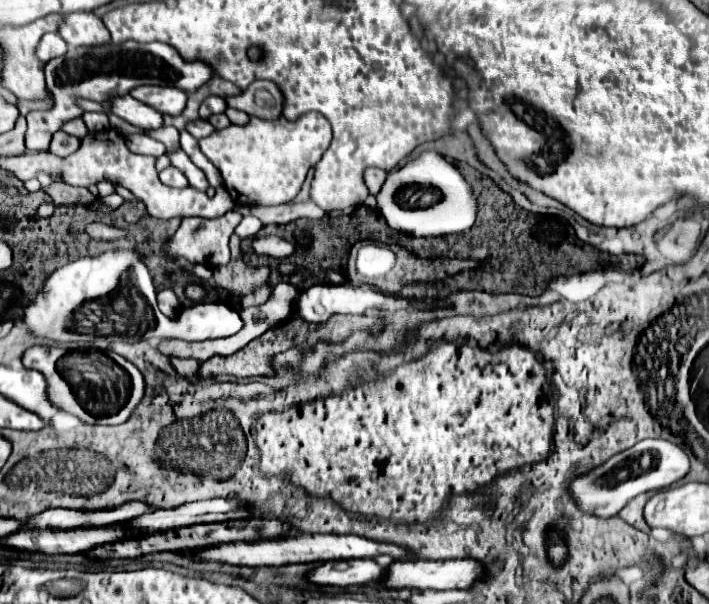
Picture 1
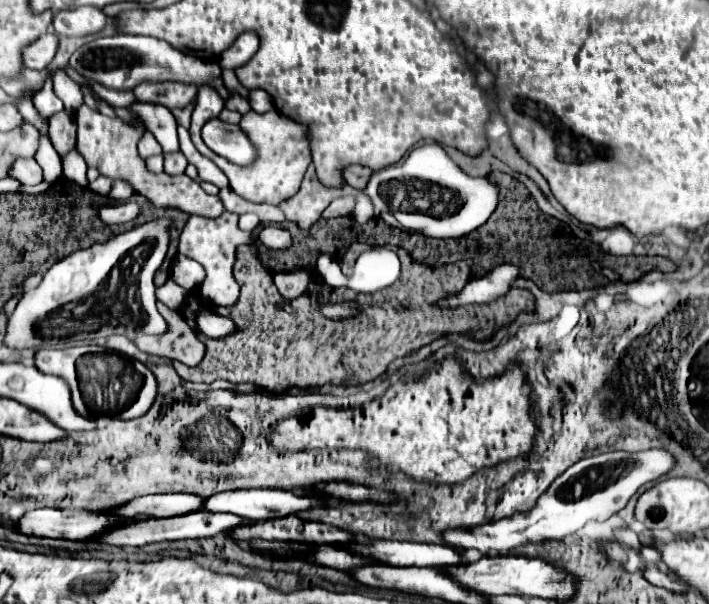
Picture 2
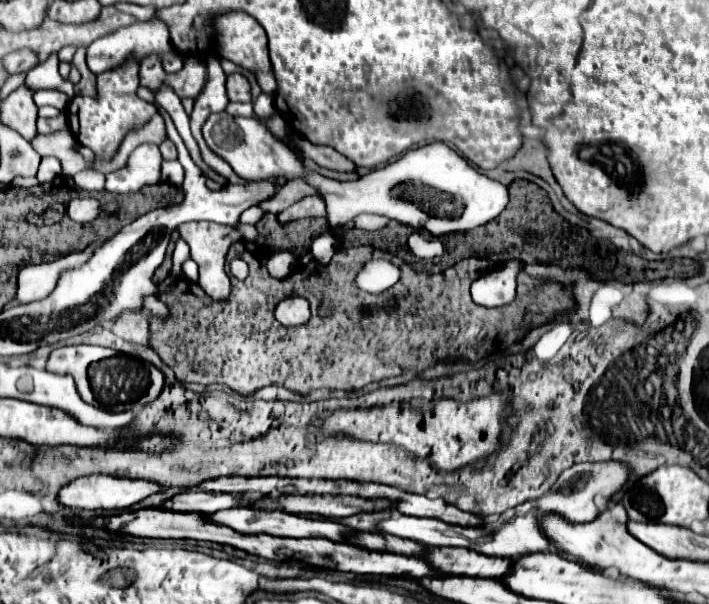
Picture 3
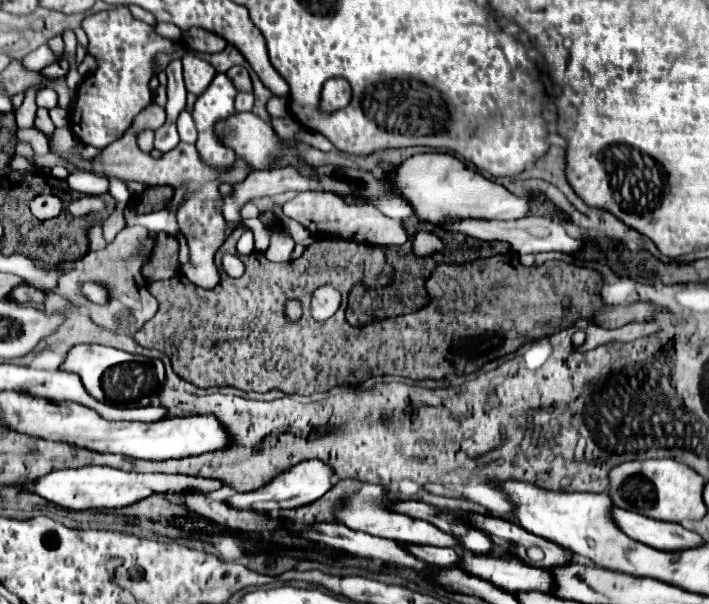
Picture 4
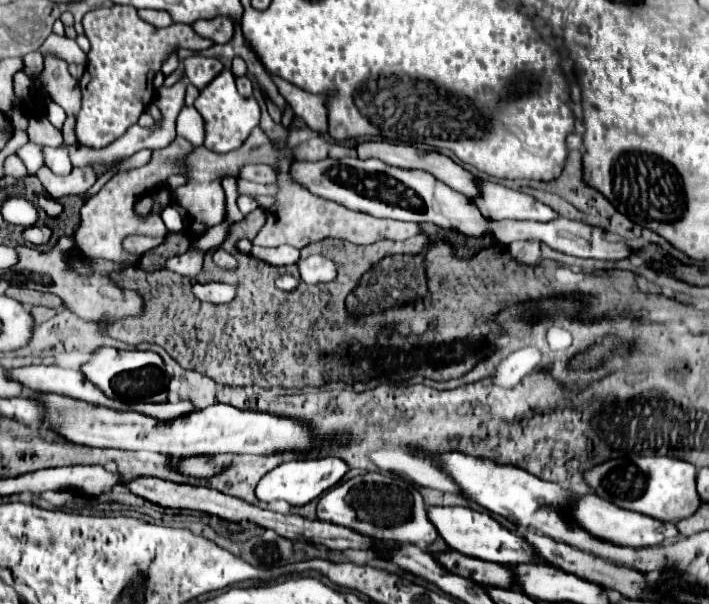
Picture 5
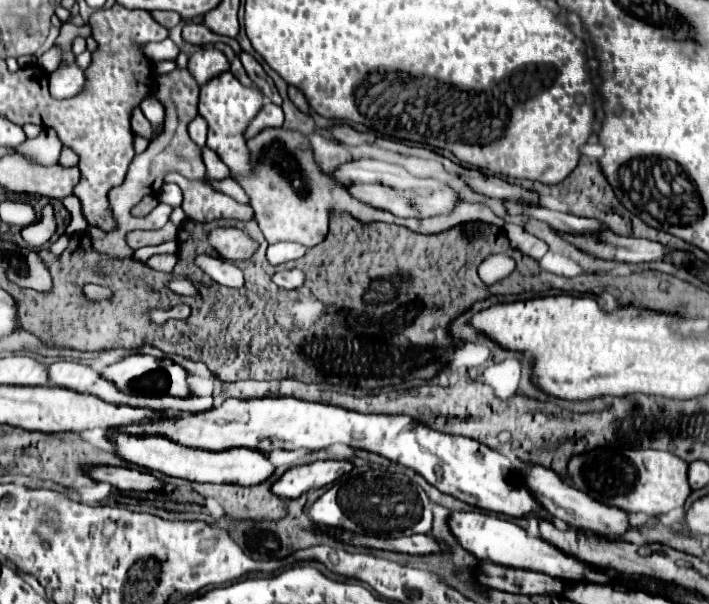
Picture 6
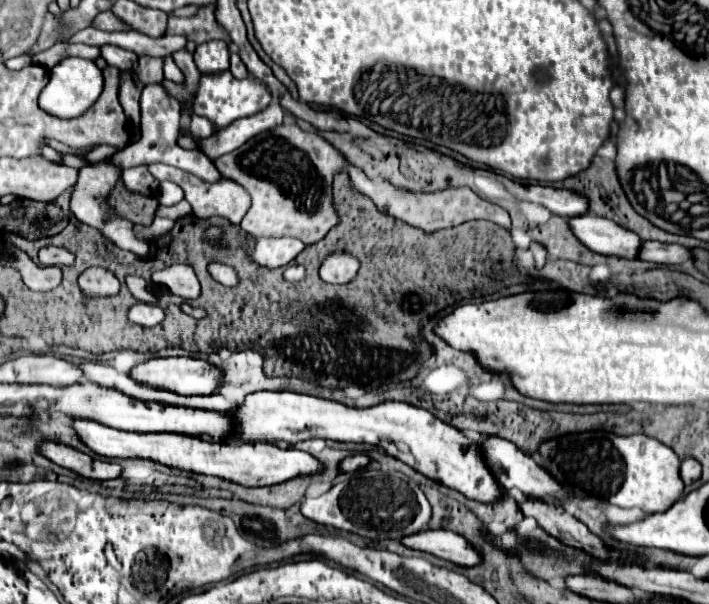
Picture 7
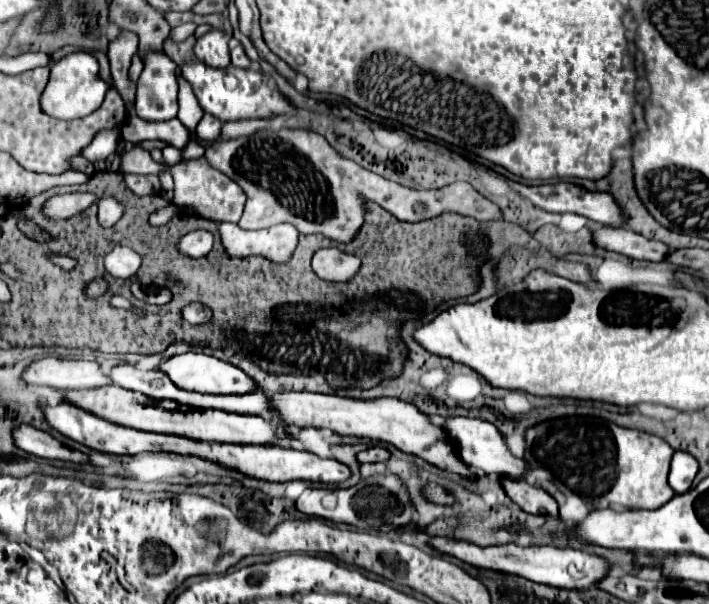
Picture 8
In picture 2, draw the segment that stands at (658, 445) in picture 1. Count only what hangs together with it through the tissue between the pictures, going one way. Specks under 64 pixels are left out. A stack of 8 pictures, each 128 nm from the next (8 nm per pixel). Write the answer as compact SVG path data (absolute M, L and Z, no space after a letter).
M648 448L642 452L606 452L584 458L570 466L548 492L542 494L534 510L520 512L522 518L508 518L488 522L472 530L446 530L444 540L460 548L476 548L482 554L498 552L506 554L512 548L520 548L526 542L540 544L544 540L562 540L568 534L578 532L586 522L604 522L612 514L620 512L628 500L640 490L640 486L654 482L668 474L676 466L676 458L666 448Z

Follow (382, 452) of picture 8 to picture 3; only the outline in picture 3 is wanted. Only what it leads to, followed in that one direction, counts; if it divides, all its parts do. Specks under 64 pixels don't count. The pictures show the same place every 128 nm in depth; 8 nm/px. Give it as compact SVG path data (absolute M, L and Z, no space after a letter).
M204 490L182 492L170 500L164 500L158 508L172 512L194 512L194 514L212 514L226 508L246 506L246 500L232 494L210 494Z

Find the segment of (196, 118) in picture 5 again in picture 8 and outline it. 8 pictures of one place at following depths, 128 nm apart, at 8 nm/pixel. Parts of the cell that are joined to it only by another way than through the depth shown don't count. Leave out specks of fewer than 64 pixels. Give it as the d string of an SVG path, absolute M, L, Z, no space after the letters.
M204 114L196 126L196 134L204 140L216 140L220 136L220 128L222 128L222 122L218 118L214 118L212 114Z

